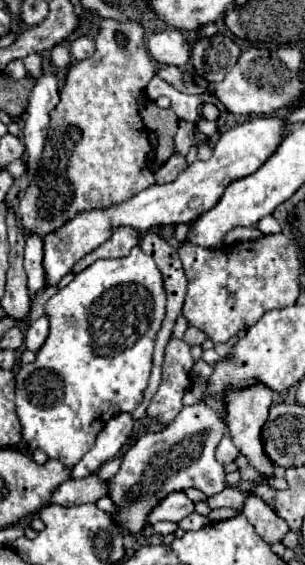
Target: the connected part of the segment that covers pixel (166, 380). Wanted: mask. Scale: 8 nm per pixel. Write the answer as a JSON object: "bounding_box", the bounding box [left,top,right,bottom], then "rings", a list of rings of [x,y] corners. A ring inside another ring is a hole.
{"bounding_box":[146,338,196,424],"rings":[[[170,338],[164,364],[162,364],[162,384],[154,394],[146,414],[156,424],[170,424],[182,410],[182,396],[190,384],[190,370],[196,360],[190,354],[190,344],[180,338]]]}

